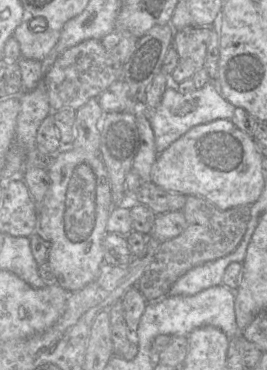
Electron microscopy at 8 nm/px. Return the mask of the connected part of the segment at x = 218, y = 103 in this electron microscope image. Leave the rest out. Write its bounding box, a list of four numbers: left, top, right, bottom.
[148,80,235,153]

